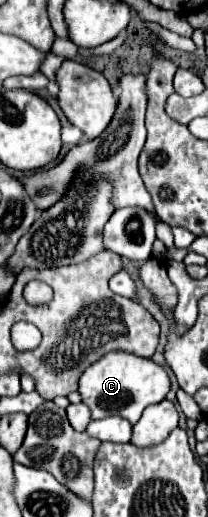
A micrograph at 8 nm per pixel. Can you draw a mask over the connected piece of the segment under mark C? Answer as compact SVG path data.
M114 351L104 355L100 361L90 365L82 373L78 383L78 393L82 397L82 403L88 405L92 419L118 415L128 419L130 423L136 423L148 405L162 401L168 389L170 389L170 379L160 365L156 365L150 359L128 355L124 351Z

